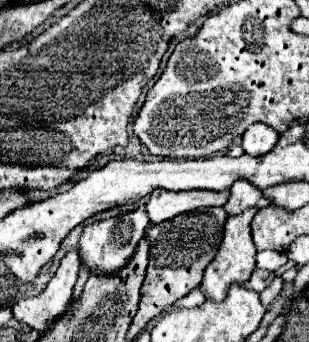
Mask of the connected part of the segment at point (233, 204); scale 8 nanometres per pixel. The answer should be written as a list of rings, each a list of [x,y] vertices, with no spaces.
[[[238,179],[232,187],[230,187],[230,199],[224,205],[228,215],[238,215],[248,207],[258,207],[264,209],[268,207],[272,201],[264,199],[264,193],[256,187],[252,187],[252,183],[248,183],[248,179]]]

